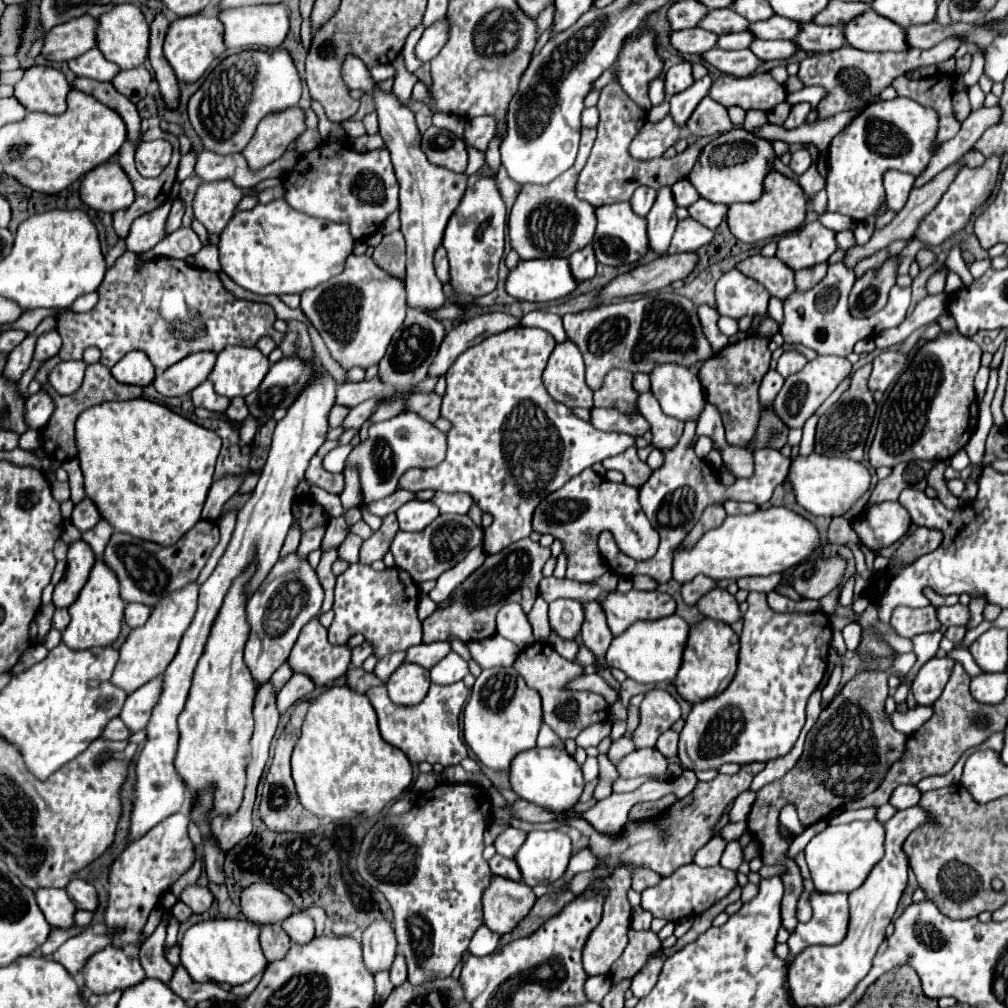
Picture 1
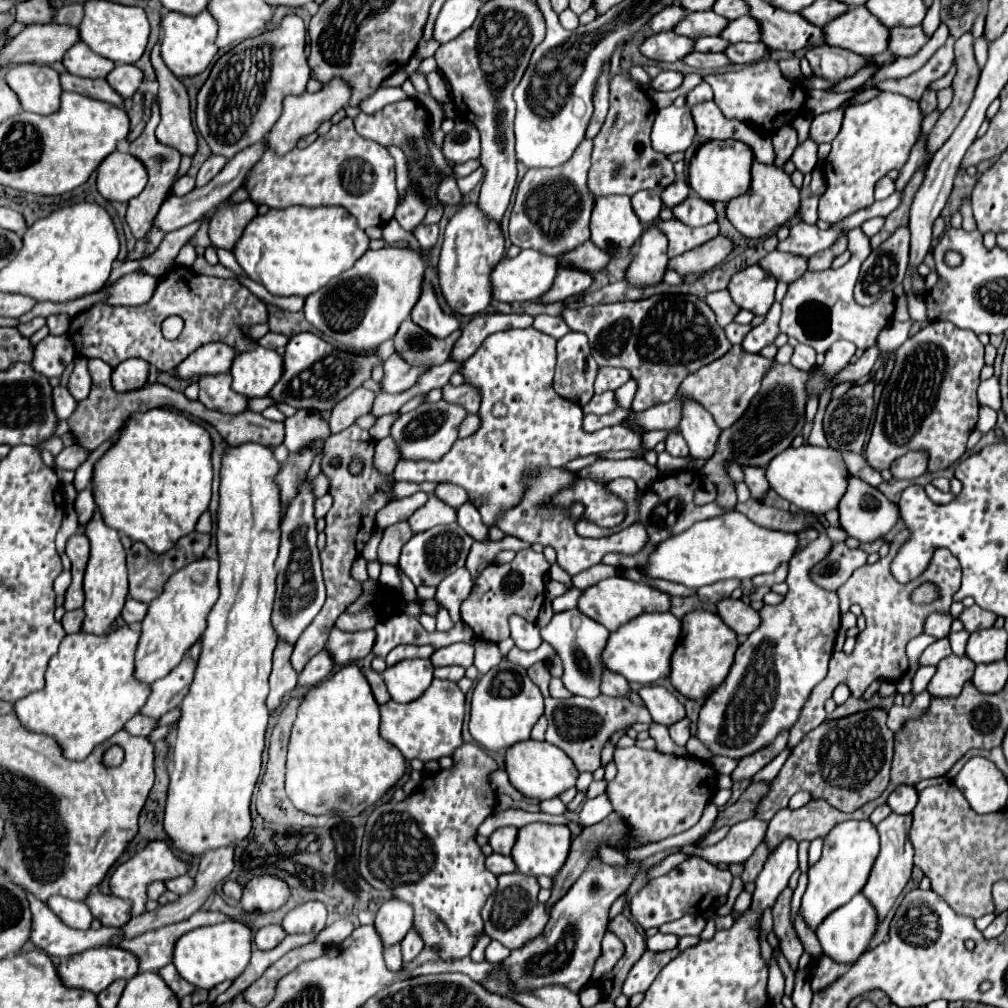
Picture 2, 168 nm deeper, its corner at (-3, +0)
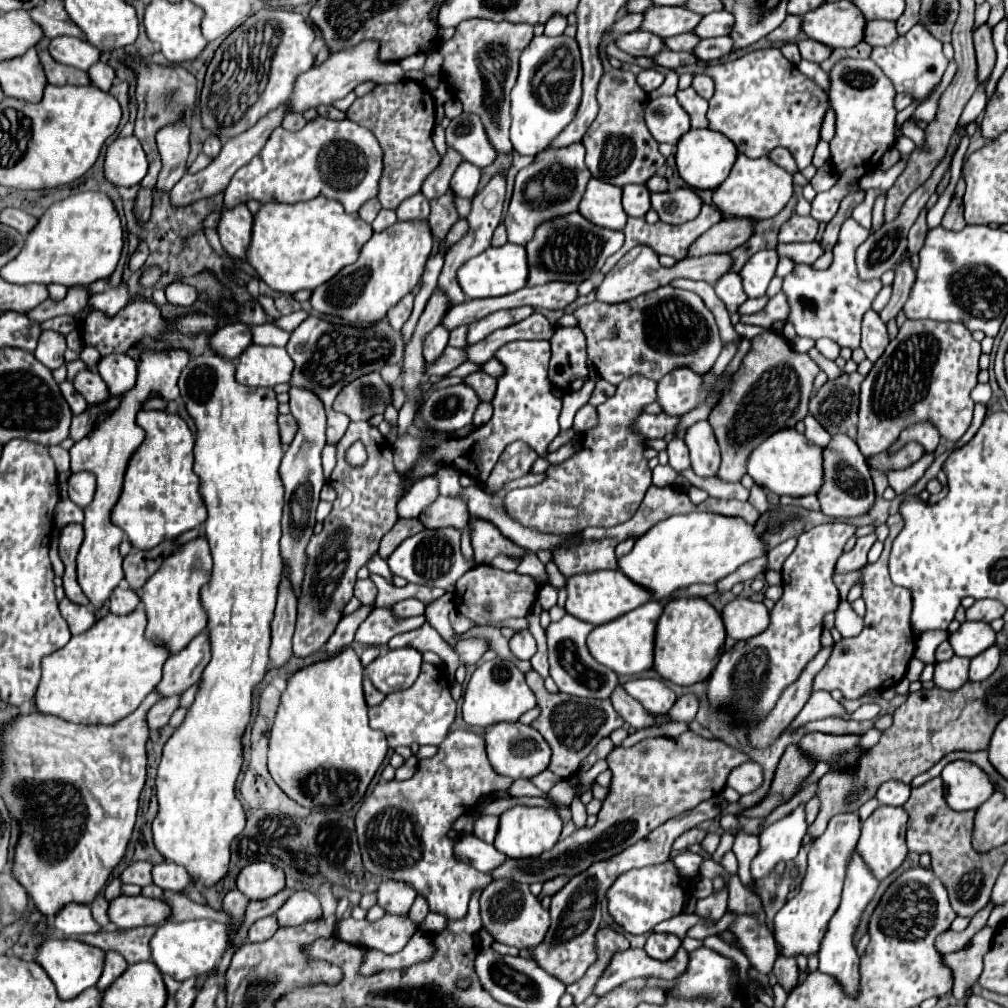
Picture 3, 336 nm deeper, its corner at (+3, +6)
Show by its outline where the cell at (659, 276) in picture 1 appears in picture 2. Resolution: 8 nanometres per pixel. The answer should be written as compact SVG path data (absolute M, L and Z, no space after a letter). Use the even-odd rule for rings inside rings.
M718 235L716 239L704 243L702 247L696 247L680 257L674 257L668 261L668 269L676 271L678 275L702 275L704 271L720 265L728 253L732 251L732 241L728 237Z

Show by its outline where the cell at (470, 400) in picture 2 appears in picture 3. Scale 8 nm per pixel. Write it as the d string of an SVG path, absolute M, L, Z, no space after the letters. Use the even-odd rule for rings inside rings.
M480 371L466 377L466 385L472 385L474 391L482 397L482 401L492 401L496 393L496 377Z

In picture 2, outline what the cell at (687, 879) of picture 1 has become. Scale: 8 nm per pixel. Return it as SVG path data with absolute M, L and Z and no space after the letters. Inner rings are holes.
M690 857L674 867L670 873L656 877L646 883L646 887L630 901L630 911L638 919L638 923L648 927L660 927L662 923L680 919L686 913L704 913L718 897L726 895L732 885L732 875L728 869L718 869L716 865L700 859Z

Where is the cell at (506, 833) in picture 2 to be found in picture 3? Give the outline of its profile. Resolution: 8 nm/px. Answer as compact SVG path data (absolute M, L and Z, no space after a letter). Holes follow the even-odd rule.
M478 815L474 821L474 835L486 843L494 843L498 833L498 817L496 815Z

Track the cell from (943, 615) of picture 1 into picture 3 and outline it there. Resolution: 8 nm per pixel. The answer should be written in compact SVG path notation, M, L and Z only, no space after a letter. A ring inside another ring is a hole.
M982 599L976 601L968 611L966 611L966 619L968 621L986 621L992 623L994 619L1002 617L1006 613L1006 607L1000 601L994 599Z

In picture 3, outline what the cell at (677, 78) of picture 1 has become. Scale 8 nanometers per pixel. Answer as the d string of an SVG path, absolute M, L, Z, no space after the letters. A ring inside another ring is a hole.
M644 69L644 71L638 73L636 81L646 93L650 93L650 91L654 91L654 89L658 89L662 85L664 75L660 71L656 71L656 69Z

